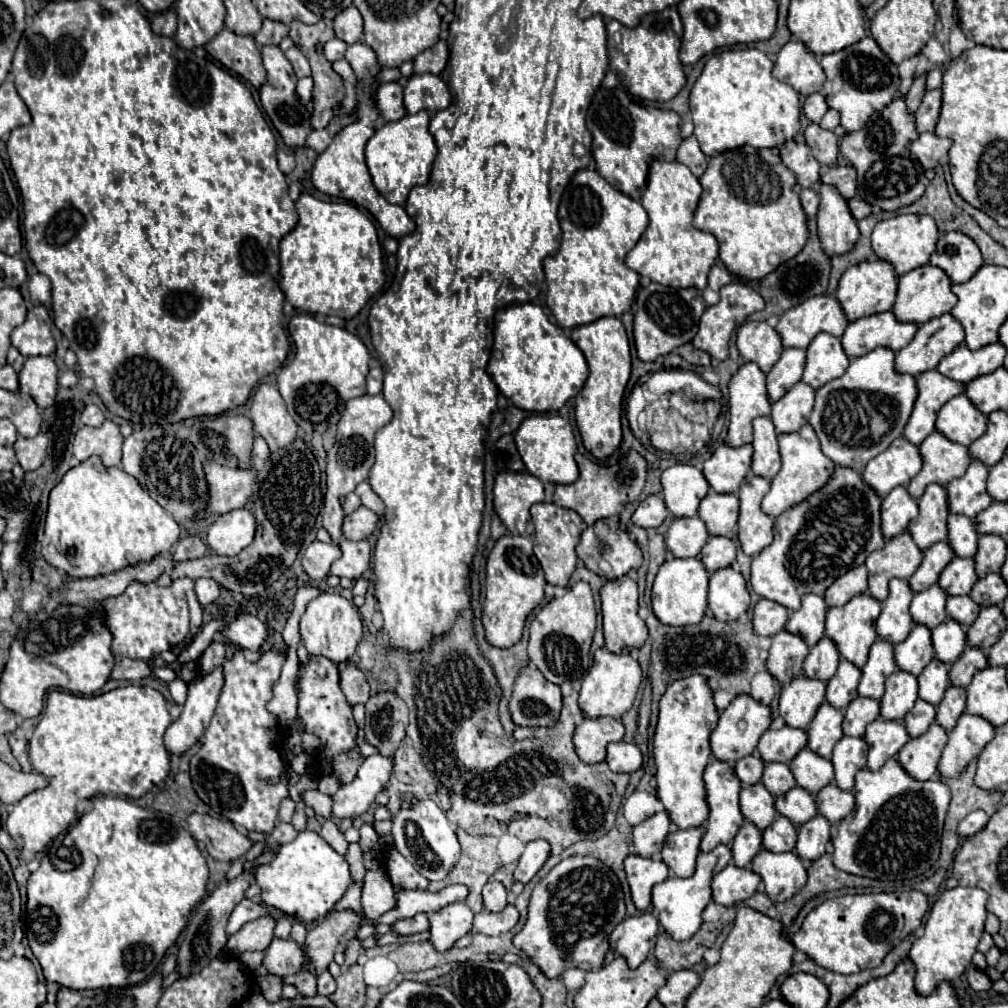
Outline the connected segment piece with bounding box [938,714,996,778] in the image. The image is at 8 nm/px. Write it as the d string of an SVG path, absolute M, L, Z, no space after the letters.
M962 714L956 728L948 734L948 744L942 752L938 770L942 776L958 776L966 764L976 758L982 748L994 738L994 726L982 716Z

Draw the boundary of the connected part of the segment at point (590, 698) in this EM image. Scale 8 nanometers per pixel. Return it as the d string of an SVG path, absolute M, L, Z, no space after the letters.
M600 648L594 652L594 662L590 672L586 674L580 690L580 708L586 716L612 716L620 718L624 712L628 712L634 704L636 692L642 682L642 670L636 658L632 658L628 652L614 654L608 648Z

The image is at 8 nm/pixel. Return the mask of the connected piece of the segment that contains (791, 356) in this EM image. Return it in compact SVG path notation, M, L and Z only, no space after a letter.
M784 348L780 360L768 372L768 396L772 402L780 400L796 382L800 382L806 364L806 350Z

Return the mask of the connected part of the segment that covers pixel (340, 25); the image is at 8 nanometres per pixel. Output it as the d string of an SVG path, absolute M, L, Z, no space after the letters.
M350 6L346 10L342 10L336 18L334 18L334 32L336 38L344 40L346 44L354 44L358 40L362 40L362 16L358 12L356 6Z

